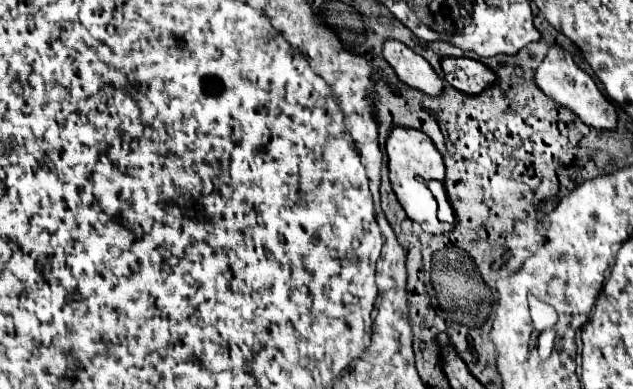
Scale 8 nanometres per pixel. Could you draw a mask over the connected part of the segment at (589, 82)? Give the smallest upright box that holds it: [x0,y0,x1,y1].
[535,45,617,129]

